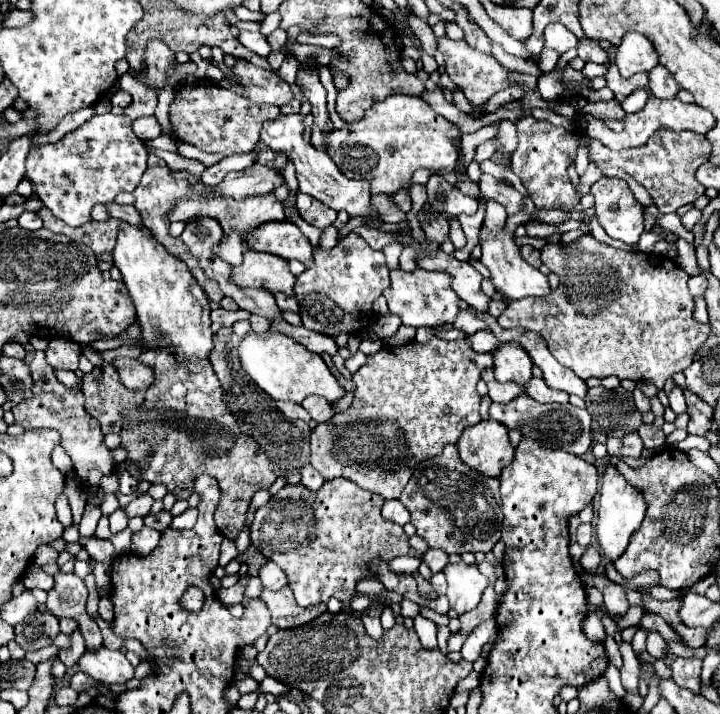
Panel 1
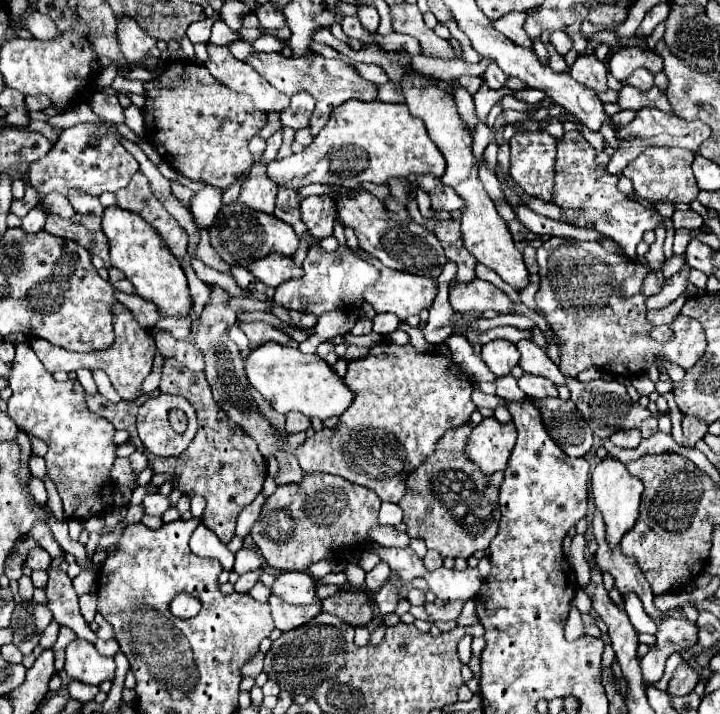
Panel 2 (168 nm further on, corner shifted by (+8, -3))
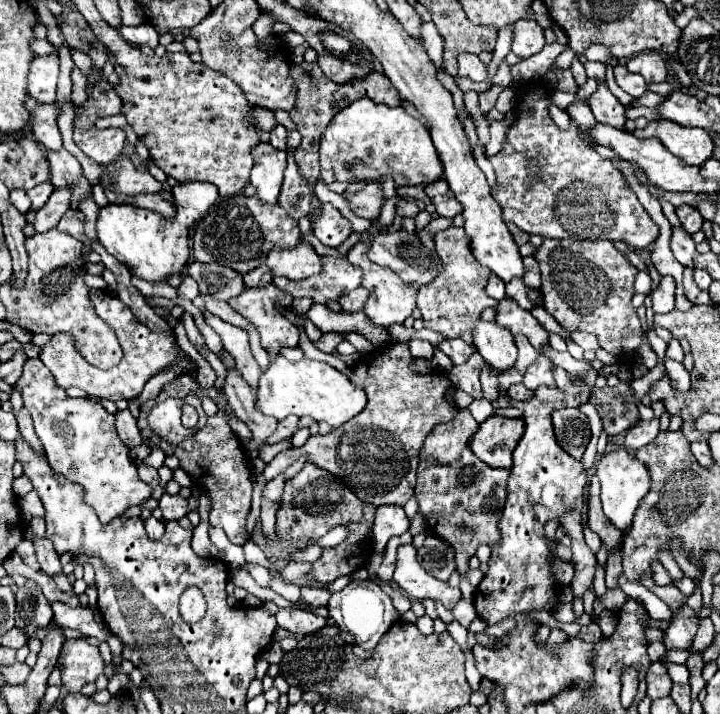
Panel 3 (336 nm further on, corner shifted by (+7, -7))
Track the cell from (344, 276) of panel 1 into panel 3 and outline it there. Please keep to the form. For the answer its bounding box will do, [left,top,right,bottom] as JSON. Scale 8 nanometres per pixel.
[274,257,362,305]

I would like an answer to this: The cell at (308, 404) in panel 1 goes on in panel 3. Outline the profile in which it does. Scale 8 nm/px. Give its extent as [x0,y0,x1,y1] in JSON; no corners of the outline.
[270,415,300,443]

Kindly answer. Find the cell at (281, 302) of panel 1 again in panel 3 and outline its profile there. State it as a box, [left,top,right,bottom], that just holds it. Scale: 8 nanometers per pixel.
[242,265,272,287]

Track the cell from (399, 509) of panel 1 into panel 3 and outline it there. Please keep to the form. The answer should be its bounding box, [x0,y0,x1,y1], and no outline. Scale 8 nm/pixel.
[372,505,410,553]

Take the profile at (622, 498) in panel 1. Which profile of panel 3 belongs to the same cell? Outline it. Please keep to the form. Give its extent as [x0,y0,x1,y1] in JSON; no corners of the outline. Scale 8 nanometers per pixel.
[596,449,650,531]

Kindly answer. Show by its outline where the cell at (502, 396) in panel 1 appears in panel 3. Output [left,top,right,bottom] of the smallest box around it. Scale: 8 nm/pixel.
[508,383,532,401]

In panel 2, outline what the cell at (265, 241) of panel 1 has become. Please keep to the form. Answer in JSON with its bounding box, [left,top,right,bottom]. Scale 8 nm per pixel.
[209,201,299,267]

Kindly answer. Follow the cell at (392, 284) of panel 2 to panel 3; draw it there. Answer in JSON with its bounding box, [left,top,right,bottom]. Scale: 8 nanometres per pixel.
[348,243,418,325]

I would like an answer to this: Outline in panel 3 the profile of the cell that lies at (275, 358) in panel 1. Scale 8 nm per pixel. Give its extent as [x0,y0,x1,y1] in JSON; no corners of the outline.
[256,353,366,427]

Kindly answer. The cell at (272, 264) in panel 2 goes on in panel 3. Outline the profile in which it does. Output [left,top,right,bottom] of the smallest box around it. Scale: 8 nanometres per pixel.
[266,243,320,279]

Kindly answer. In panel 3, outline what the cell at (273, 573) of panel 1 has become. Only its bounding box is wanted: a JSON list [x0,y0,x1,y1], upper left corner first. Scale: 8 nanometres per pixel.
[300,585,330,607]

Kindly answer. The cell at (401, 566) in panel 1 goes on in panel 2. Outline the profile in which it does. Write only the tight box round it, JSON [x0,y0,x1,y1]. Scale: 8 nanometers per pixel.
[365,561,391,594]

